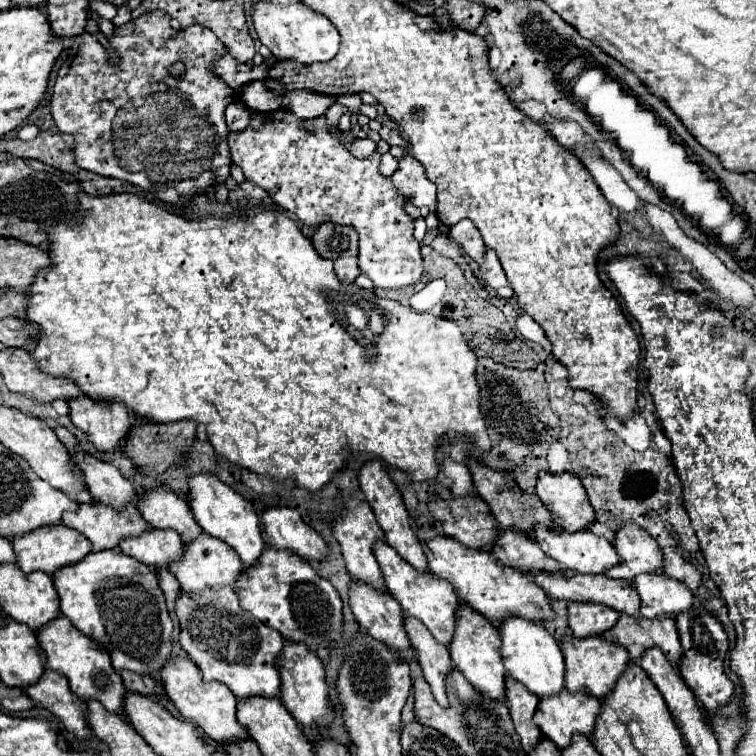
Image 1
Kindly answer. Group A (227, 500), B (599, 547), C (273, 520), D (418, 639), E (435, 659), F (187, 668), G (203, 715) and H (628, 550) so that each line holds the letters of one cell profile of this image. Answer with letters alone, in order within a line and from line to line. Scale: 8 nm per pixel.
A
B
C
D E
F G
H

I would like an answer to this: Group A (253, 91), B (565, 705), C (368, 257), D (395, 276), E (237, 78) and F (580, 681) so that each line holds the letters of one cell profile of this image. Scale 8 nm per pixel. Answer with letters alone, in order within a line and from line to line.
A
B
C D
E
F

